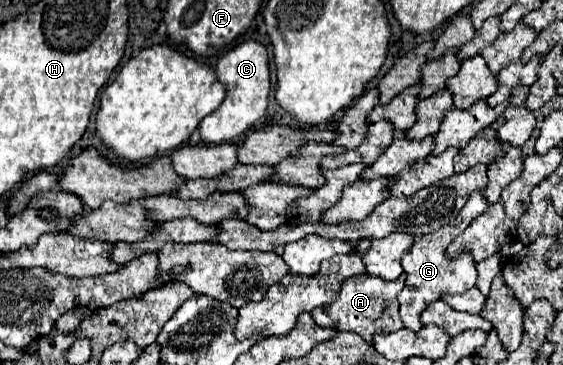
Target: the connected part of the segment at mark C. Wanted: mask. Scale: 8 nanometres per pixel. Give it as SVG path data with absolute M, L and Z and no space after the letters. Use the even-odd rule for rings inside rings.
M248 39L238 47L230 49L224 57L220 57L216 75L220 83L226 85L226 99L222 105L206 115L200 123L200 137L206 143L224 143L232 141L246 133L268 109L268 95L270 95L270 67L268 67L268 51L262 43Z

